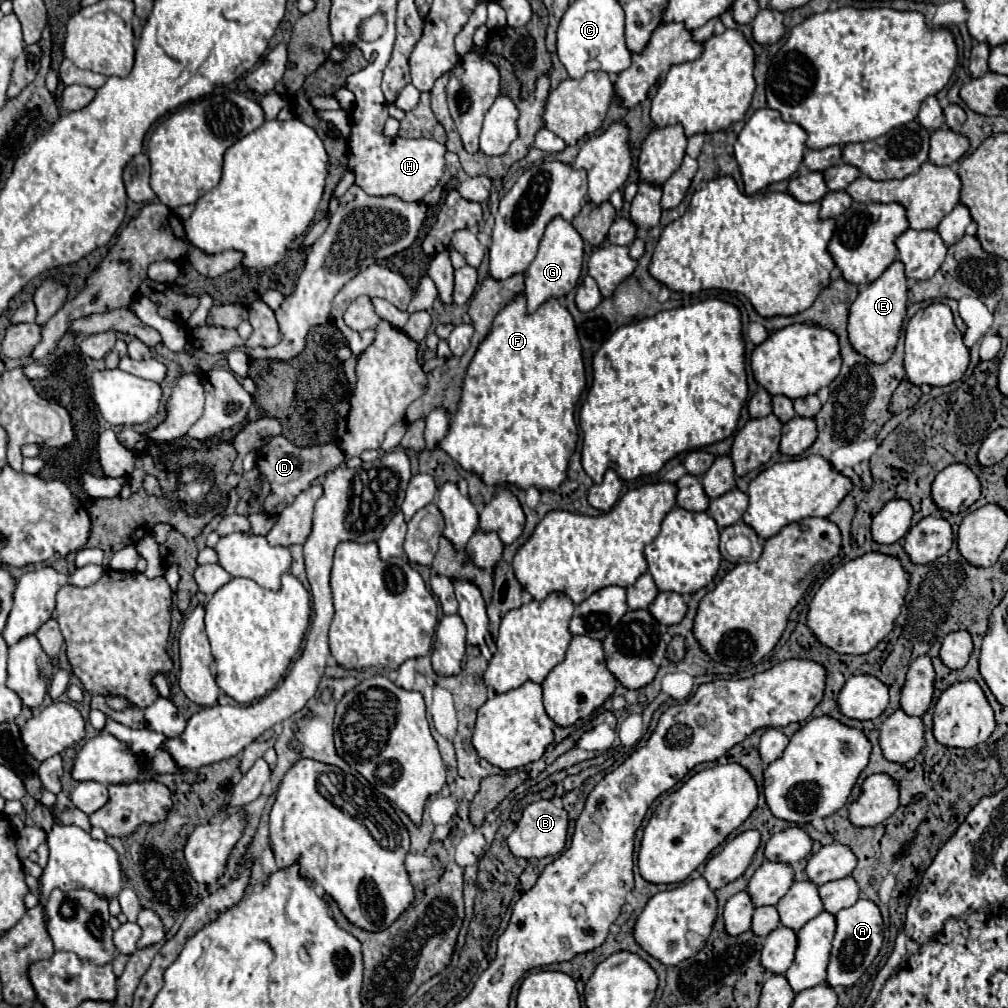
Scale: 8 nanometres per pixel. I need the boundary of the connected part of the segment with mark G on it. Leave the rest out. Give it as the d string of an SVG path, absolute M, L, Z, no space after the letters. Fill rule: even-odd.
M557 216L545 228L543 240L539 244L539 252L525 274L527 314L533 314L549 298L561 298L561 296L569 294L579 282L581 266L583 266L583 240L577 234L577 230L571 226L571 222Z

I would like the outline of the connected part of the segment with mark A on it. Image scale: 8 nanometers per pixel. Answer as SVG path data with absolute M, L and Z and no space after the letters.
M859 898L857 904L837 912L837 932L827 970L827 984L833 988L853 986L861 978L861 974L869 968L869 964L875 960L881 944L883 944L883 918L875 902Z

